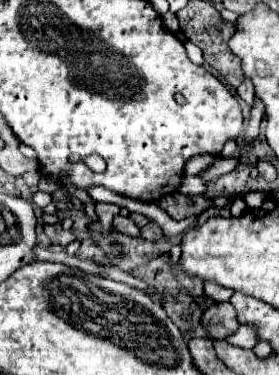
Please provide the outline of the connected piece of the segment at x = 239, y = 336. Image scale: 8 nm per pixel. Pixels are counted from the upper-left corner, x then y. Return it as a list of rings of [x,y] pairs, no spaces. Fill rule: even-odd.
[[[243,325],[233,335],[229,335],[227,341],[237,345],[237,347],[245,347],[245,349],[253,349],[257,345],[257,337],[253,335],[253,329],[251,327],[243,327]]]

